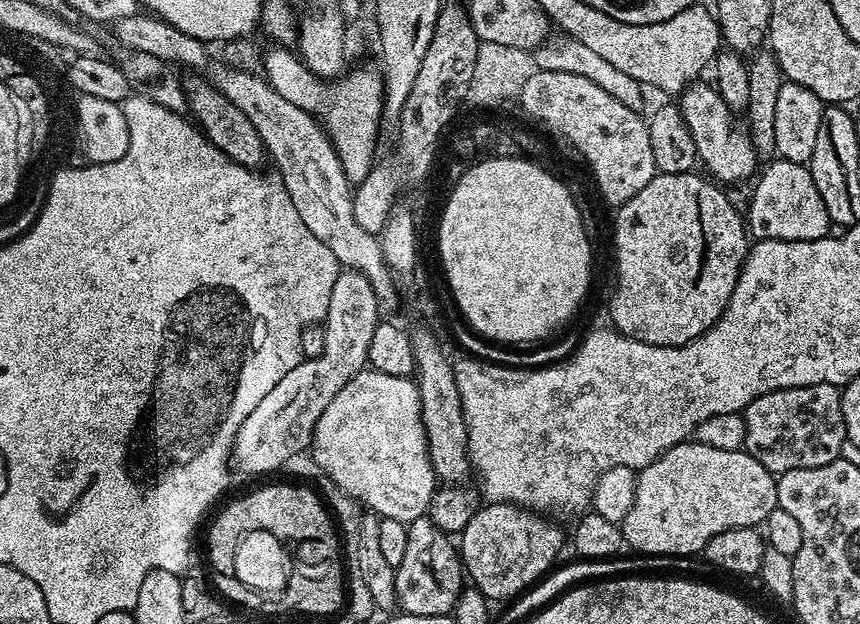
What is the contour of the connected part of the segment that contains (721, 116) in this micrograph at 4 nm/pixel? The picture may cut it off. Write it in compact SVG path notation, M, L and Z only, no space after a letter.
M689 83L681 91L685 92L678 99L678 107L686 122L686 130L690 130L690 138L694 138L696 154L702 168L704 164L703 171L713 181L724 186L736 184L739 180L751 181L758 172L758 157L756 147L752 145L751 132L743 123L736 124L737 117L730 111L728 104L722 102L720 93L711 83L700 83Z

